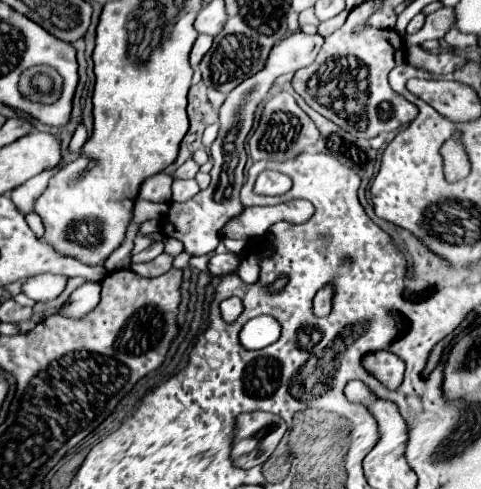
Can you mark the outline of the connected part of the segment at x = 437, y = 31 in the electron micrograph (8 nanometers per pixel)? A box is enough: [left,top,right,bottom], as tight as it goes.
[404,7,456,45]

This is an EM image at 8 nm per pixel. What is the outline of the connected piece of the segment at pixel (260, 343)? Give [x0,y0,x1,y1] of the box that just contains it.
[240,315,280,349]

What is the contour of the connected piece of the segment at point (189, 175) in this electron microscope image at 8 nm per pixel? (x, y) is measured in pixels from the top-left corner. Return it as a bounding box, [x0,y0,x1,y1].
[172,159,200,179]

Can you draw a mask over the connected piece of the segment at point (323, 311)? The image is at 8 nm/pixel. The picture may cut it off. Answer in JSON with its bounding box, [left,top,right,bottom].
[312,285,332,317]

